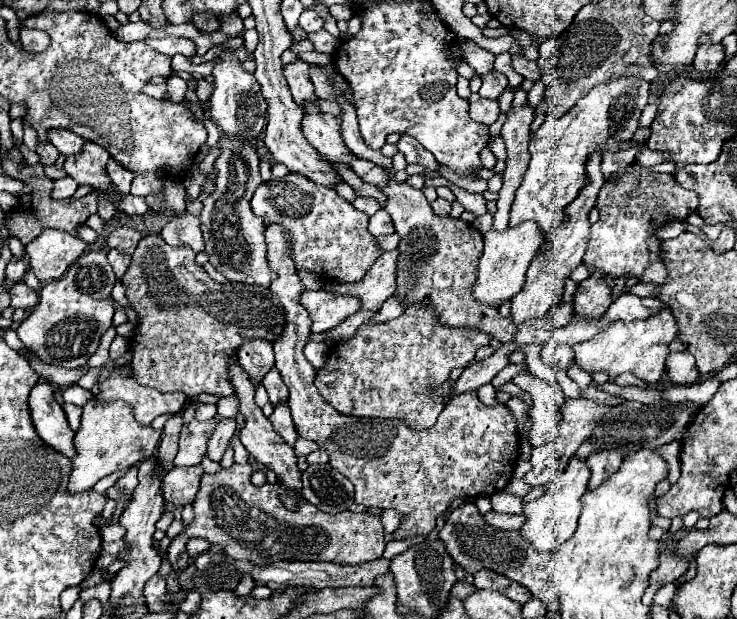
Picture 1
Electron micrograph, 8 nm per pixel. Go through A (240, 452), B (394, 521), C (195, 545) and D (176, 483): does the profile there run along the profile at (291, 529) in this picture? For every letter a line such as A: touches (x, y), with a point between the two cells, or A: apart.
A: touches (241, 464)
B: touches (382, 523)
C: touches (190, 539)
D: touches (198, 489)

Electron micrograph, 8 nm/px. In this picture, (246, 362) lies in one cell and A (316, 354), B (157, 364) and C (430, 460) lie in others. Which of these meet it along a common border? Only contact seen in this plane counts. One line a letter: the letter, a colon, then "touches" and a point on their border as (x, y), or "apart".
A: apart
B: touches (251, 339)
C: touches (274, 355)

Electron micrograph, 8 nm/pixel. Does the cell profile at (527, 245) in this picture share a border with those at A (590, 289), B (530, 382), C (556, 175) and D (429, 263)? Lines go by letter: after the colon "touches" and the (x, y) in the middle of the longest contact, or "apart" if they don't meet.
A: apart
B: apart
C: touches (526, 221)
D: touches (476, 278)

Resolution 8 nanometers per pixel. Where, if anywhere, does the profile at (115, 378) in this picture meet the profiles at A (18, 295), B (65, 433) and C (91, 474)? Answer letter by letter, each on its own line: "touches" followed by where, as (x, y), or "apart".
A: apart
B: apart
C: touches (128, 404)

